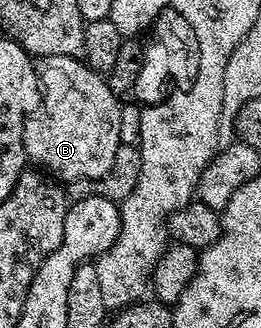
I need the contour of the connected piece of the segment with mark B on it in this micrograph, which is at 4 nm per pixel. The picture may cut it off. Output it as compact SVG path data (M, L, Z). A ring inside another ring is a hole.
M62 54L36 61L42 89L41 111L25 119L23 130L26 159L66 183L106 175L122 145L120 99L102 75L100 77L81 61Z

